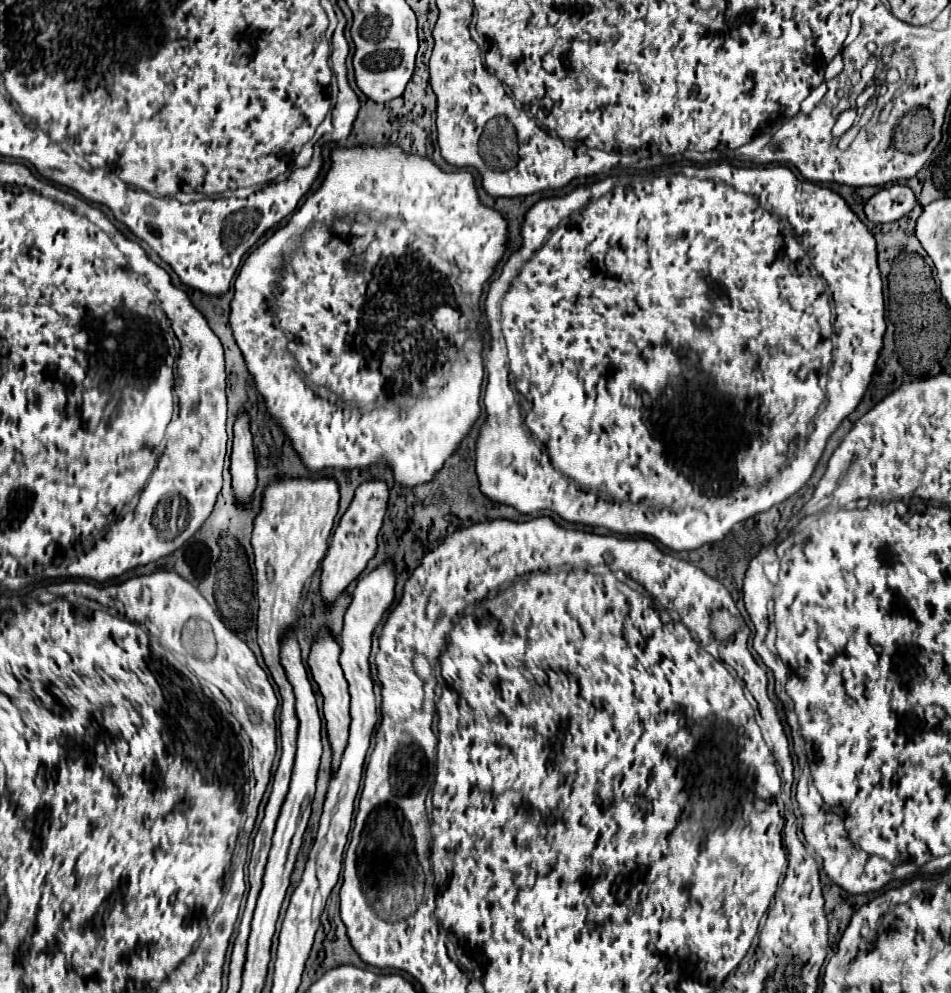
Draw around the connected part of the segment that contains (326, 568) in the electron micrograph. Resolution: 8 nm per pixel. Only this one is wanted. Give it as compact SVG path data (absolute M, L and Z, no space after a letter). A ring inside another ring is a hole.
M369 479L357 487L349 509L341 517L341 521L339 521L339 525L331 537L329 551L327 551L325 559L321 561L321 567L323 567L321 593L323 593L325 601L333 601L339 593L343 593L345 587L353 579L359 577L359 573L365 569L367 561L375 555L377 533L383 525L387 503L389 503L389 489L387 489L387 483L383 479Z

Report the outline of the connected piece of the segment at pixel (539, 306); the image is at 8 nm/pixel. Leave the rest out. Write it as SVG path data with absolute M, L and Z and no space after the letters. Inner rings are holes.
M719 163L719 165L707 165L707 167L693 167L693 173L695 173L693 177L687 177L685 173L643 175L643 177L641 175L605 177L587 185L577 185L567 195L541 199L525 213L525 219L521 225L521 239L523 239L521 249L517 249L510 255L502 268L501 275L495 281L491 281L489 293L485 299L487 329L491 335L491 347L487 353L489 383L485 389L487 419L481 425L479 437L475 441L475 457L477 457L475 471L477 471L477 479L481 481L481 493L485 497L497 503L511 505L519 513L533 513L533 511L549 509L571 523L581 523L589 527L605 527L621 535L649 535L673 551L691 551L701 545L721 541L733 529L735 523L755 517L757 513L763 513L771 509L773 505L783 503L785 499L791 498L793 493L797 495L803 485L809 481L809 477L813 475L833 429L839 427L839 423L847 415L851 415L855 407L861 403L863 399L861 395L865 395L871 383L877 359L881 355L883 335L885 335L883 283L881 283L881 273L877 265L877 243L875 243L873 233L851 211L851 207L845 203L845 199L839 193L827 187L819 187L817 183L799 179L785 165L733 167L731 163ZM819 275L831 287L831 301L837 313L835 329L831 323L827 287L823 285L823 279ZM833 331L837 331L835 357L833 357L833 341L831 341ZM509 367L513 375L513 385L517 393L521 395L521 401L517 401L517 395L509 381ZM729 447L735 451L733 461L731 461L733 465L731 473L727 473L729 471L727 467Z

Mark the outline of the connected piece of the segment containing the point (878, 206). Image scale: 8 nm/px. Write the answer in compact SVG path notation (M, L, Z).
M895 183L881 189L865 203L865 215L873 223L893 223L905 217L917 205L917 197L911 187Z

